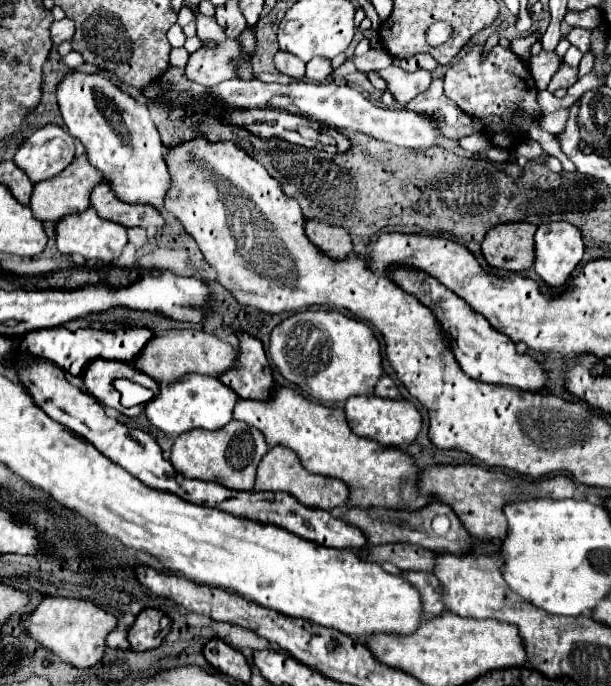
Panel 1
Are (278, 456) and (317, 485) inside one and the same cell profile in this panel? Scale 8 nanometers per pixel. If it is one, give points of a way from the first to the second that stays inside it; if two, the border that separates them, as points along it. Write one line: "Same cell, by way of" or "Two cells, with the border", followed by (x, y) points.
Same cell, by way of (290, 472)

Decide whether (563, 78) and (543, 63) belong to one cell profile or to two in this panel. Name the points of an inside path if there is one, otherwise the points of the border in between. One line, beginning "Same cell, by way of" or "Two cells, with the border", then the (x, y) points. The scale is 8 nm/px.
Two cells, with the border (547, 89), (547, 85), (550, 83), (552, 76), (557, 72), (558, 62), (560, 61)

